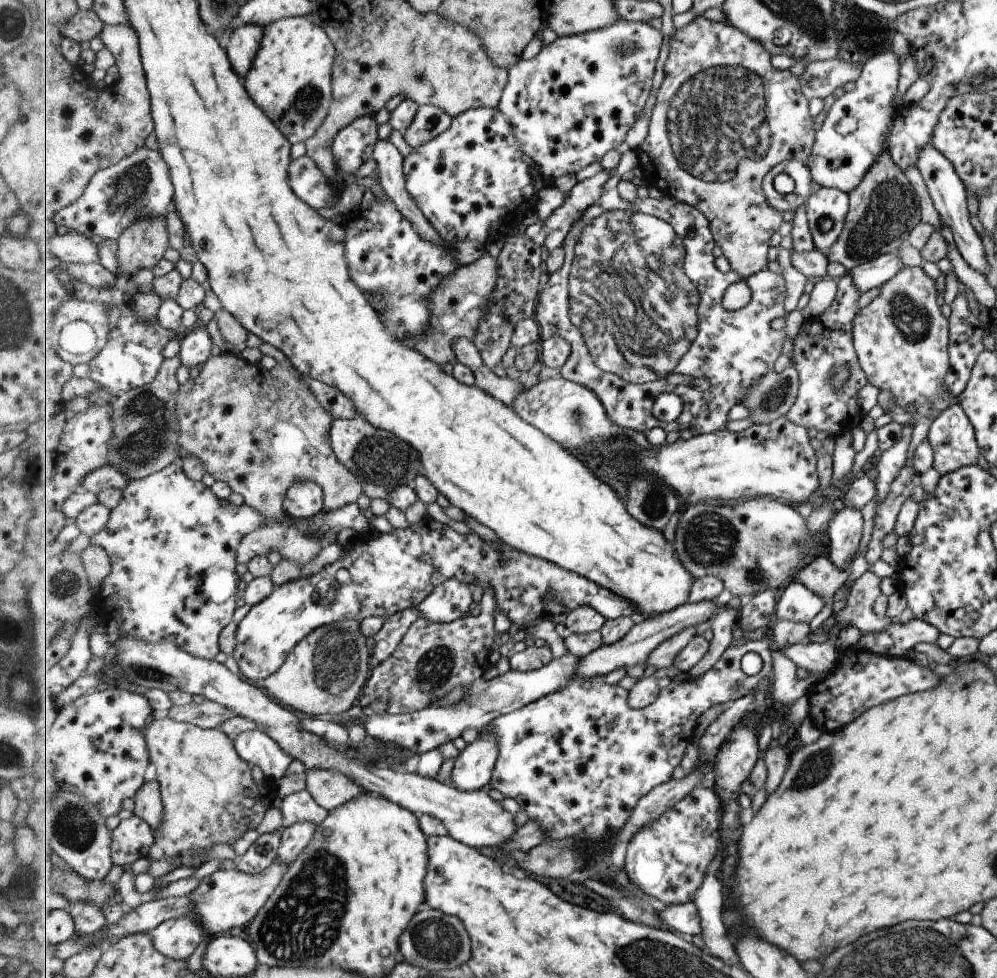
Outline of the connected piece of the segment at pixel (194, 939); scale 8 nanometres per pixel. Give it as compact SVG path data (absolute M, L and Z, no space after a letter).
M193 914L163 922L150 934L153 935L155 947L175 960L187 960L208 935Z

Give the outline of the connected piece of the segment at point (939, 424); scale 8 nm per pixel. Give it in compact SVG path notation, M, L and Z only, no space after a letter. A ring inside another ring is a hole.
M957 403L933 419L926 440L933 449L932 468L940 476L975 465L979 458L971 424Z

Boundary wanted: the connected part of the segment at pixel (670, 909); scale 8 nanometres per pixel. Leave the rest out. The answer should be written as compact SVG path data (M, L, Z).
M694 902L659 906L660 918L671 931L684 937L703 933L699 912Z

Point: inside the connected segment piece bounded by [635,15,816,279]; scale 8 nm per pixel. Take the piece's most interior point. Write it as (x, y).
(725, 116)

